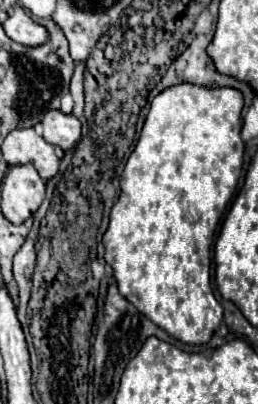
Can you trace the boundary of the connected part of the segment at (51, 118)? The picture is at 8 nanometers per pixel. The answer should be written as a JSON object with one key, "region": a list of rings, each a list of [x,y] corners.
{"region":[[[49,111],[43,121],[43,139],[51,145],[61,147],[63,151],[71,149],[81,137],[81,123],[73,115],[65,115],[61,111]]]}

